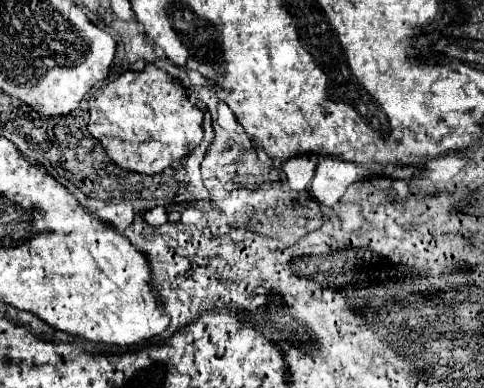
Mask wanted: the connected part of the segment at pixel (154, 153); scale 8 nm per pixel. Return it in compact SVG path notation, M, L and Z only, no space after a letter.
M146 65L144 71L126 71L116 81L106 83L96 91L94 97L88 99L88 109L88 133L102 143L112 163L116 163L120 169L142 175L156 175L162 173L166 167L176 165L182 157L190 155L190 151L198 147L204 137L202 111L188 101L186 89L180 81L172 79L166 71L158 69L156 65Z

